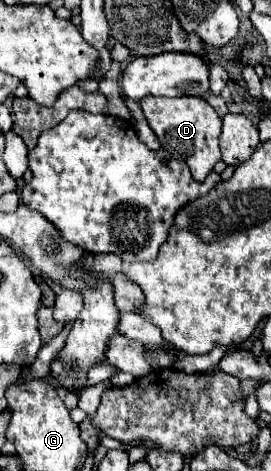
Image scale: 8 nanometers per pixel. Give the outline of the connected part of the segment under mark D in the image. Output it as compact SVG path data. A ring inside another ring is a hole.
M144 96L140 100L140 106L144 110L144 116L158 136L162 148L172 156L188 164L192 176L196 180L204 180L208 172L214 168L214 164L220 160L220 130L222 120L214 112L214 108L198 96L180 96L180 98L156 98L156 96Z

